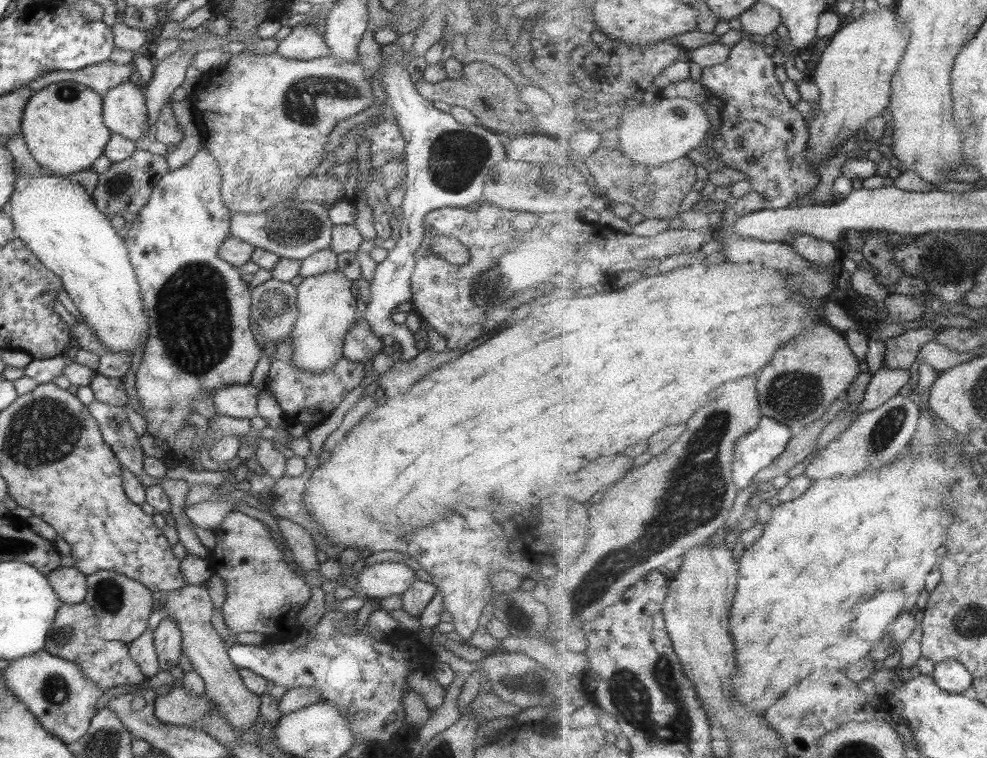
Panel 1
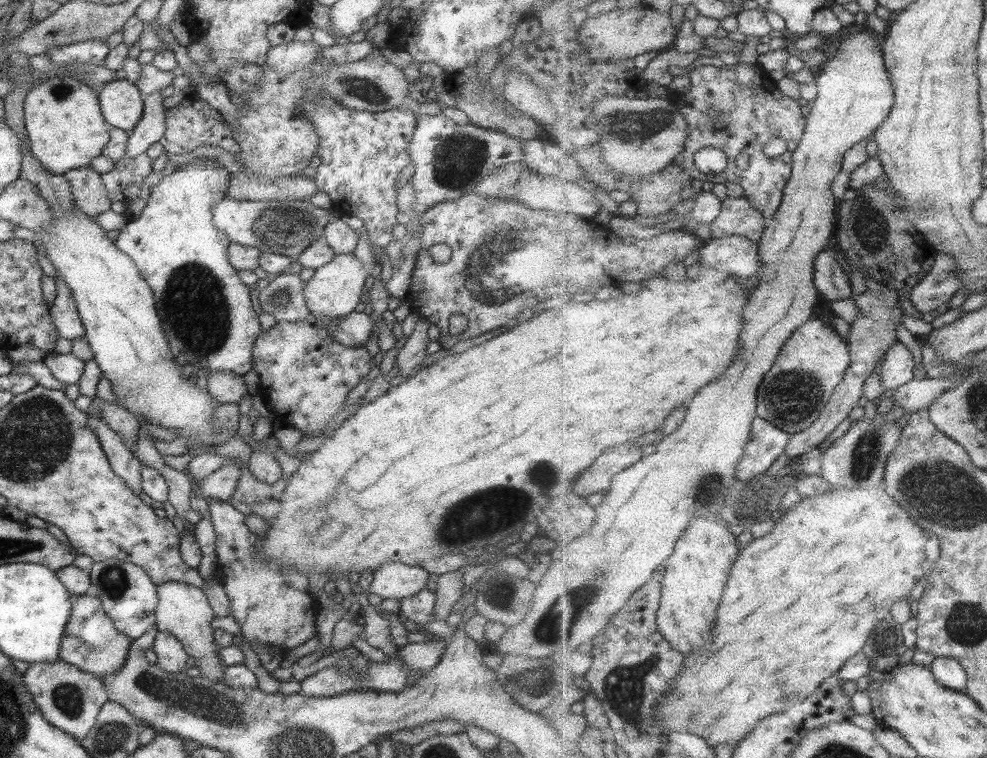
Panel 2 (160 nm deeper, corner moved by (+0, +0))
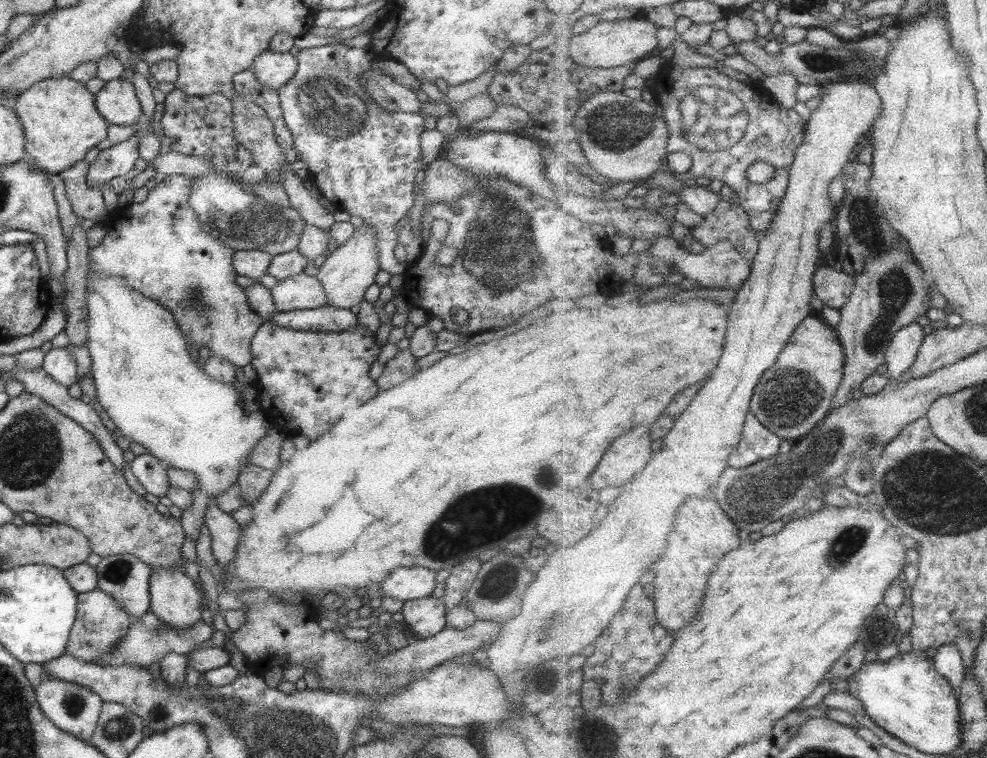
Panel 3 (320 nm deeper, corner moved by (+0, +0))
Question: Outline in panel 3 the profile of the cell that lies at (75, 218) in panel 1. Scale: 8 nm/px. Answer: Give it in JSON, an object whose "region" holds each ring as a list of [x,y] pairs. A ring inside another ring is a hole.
{"region":[[[102,274],[102,276],[94,276],[93,279],[87,279],[87,283],[85,283],[85,306],[87,306],[86,348],[91,360],[91,378],[93,378],[92,383],[95,389],[94,400],[105,410],[109,420],[111,420],[115,428],[117,428],[125,439],[129,438],[129,440],[141,444],[151,456],[154,456],[158,461],[163,461],[163,464],[168,464],[171,468],[186,470],[194,474],[196,487],[191,491],[191,505],[181,511],[180,525],[184,530],[185,536],[195,541],[199,534],[199,526],[204,523],[203,518],[210,498],[212,496],[216,498],[216,495],[221,494],[231,485],[237,483],[238,474],[248,464],[249,453],[255,448],[259,439],[263,438],[273,427],[265,420],[265,416],[263,416],[259,406],[253,404],[251,395],[237,392],[235,387],[209,378],[204,373],[201,362],[193,362],[191,360],[186,338],[178,330],[173,320],[174,316],[167,309],[161,307],[161,304],[157,303],[157,301],[147,299],[143,295],[135,293],[129,286],[125,286],[125,283],[118,276],[106,276],[106,274]]]}

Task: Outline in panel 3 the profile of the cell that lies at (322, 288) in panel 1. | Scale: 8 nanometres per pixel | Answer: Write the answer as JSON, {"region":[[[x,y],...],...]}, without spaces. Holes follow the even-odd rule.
{"region":[[[363,223],[323,261],[315,278],[325,292],[327,305],[330,304],[335,309],[350,310],[351,306],[359,305],[364,300],[365,290],[374,284],[375,274],[379,269],[376,230]]]}

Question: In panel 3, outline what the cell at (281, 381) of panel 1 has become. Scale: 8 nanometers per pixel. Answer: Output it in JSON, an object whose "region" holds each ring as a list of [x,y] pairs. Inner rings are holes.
{"region":[[[265,321],[251,340],[251,365],[257,376],[251,400],[259,406],[265,420],[285,438],[303,436],[309,441],[317,440],[341,420],[343,412],[365,404],[378,393],[379,388],[367,371],[377,359],[380,349],[374,334],[361,325],[351,332],[337,334],[297,331]]]}

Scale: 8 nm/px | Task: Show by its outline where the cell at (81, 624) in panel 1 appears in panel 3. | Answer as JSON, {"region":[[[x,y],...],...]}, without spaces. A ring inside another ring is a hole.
{"region":[[[95,588],[91,591],[78,593],[76,619],[70,628],[64,652],[85,662],[95,662],[102,666],[102,658],[121,638],[131,624],[128,612],[125,612],[108,594]]]}

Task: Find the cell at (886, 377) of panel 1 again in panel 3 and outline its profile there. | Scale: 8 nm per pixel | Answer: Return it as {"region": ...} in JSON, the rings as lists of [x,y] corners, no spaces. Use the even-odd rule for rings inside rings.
{"region":[[[914,323],[903,328],[893,337],[885,360],[887,374],[892,382],[900,380],[909,367],[915,364],[926,335],[923,326]]]}

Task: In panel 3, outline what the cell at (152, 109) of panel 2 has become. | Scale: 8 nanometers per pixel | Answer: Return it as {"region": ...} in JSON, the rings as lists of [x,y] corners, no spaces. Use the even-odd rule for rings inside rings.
{"region":[[[135,132],[131,138],[100,150],[95,159],[88,164],[87,186],[98,189],[115,177],[129,172],[138,159],[137,139],[138,134]]]}

